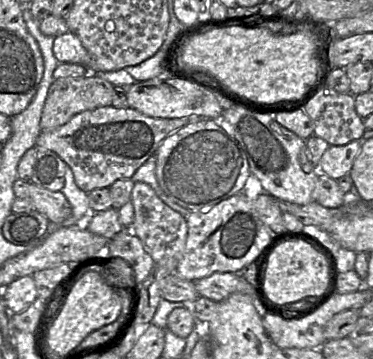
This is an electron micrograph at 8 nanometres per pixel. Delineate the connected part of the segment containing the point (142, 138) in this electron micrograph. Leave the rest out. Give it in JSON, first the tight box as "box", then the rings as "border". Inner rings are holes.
{"box":[36,106,209,192],"border":[[[103,106],[103,107],[98,107],[95,109],[91,110],[86,110],[83,112],[80,112],[76,115],[74,115],[67,123],[64,125],[53,129],[53,130],[42,130],[41,133],[39,134],[37,141],[36,141],[36,148],[46,148],[49,150],[52,150],[56,152],[62,159],[63,161],[70,166],[70,168],[73,171],[75,182],[77,186],[85,191],[85,192],[91,192],[94,189],[102,188],[102,187],[110,187],[116,180],[119,179],[129,179],[133,176],[133,174],[136,172],[136,170],[153,154],[155,154],[158,146],[161,144],[161,142],[171,133],[174,131],[180,129],[183,126],[186,126],[191,123],[198,123],[204,119],[209,119],[209,118],[204,118],[201,116],[198,116],[196,114],[192,114],[186,117],[181,117],[181,118],[152,118],[149,116],[146,116],[137,110],[133,108],[118,108],[114,106]]]}

